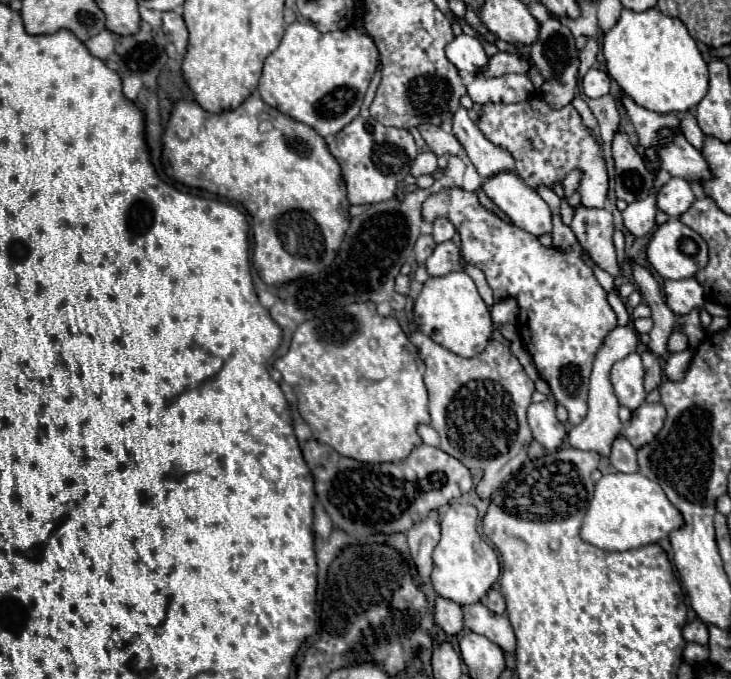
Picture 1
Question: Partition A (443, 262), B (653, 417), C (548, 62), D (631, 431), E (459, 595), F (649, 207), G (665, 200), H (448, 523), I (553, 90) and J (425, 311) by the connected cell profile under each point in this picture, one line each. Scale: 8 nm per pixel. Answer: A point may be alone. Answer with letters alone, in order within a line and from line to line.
A
B D
C I
E H
F
G
J

